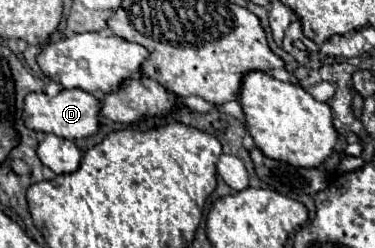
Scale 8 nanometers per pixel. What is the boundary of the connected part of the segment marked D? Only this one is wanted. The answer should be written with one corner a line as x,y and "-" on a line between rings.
66,89
56,97
48,97
46,93
30,93
24,101
24,123
34,131
54,133
64,139
84,139
98,133
100,107
100,99
82,89

